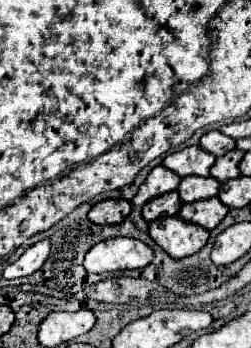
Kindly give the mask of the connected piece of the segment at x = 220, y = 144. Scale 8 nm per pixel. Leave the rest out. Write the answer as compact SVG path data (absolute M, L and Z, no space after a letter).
M209 131L201 137L201 147L211 155L221 157L221 155L229 153L231 149L235 149L235 139L223 135L221 131Z

